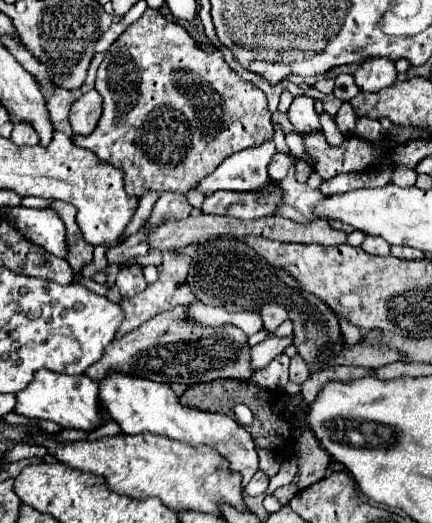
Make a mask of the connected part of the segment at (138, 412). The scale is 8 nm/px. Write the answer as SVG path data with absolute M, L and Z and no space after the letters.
M109 371L99 383L99 399L109 413L111 419L119 421L123 433L155 433L169 437L173 441L181 441L193 447L207 445L215 449L221 457L225 457L231 463L233 471L239 471L243 475L243 485L251 481L251 477L259 469L259 457L253 443L253 437L249 431L245 431L237 421L229 415L221 413L201 413L197 409L185 407L179 403L179 397L171 391L167 383L155 383L151 379L133 377L119 371Z

